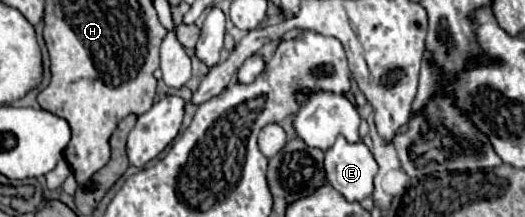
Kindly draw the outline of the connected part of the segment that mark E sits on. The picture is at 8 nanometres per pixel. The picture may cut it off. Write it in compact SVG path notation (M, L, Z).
M343 135L325 151L327 181L347 199L363 201L373 193L377 161L365 143L349 143Z

